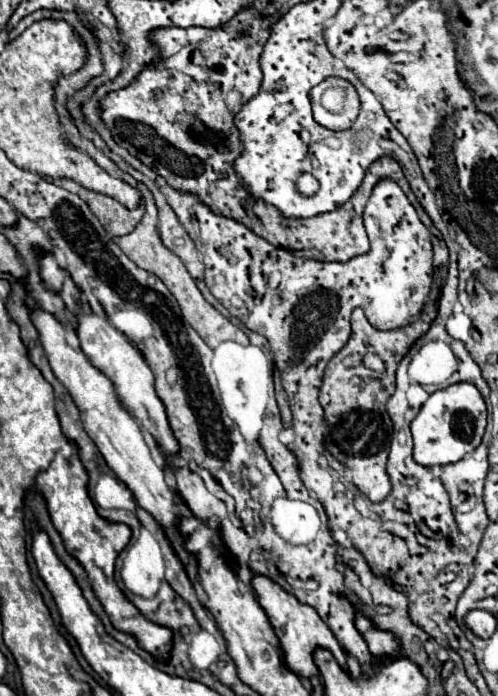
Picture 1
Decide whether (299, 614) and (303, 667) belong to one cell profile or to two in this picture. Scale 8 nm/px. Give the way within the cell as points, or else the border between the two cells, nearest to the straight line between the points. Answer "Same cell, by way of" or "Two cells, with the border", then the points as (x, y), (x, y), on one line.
Same cell, by way of (300, 643)

